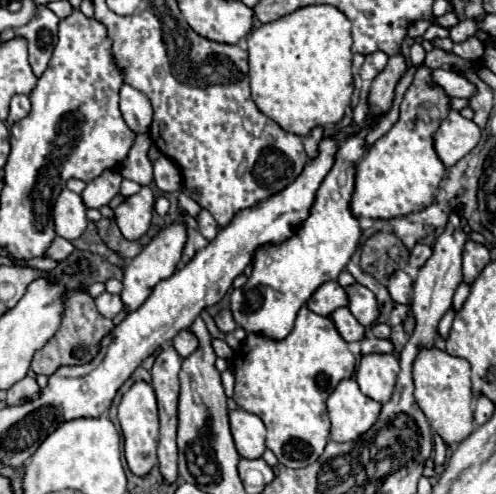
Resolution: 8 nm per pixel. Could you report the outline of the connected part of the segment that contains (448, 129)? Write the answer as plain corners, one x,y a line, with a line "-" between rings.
451,110
433,134
433,146
443,166
451,168
475,148
479,138
479,126
475,126
473,120
465,120
457,110

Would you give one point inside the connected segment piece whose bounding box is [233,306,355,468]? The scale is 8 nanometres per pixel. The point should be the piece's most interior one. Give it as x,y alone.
287,383

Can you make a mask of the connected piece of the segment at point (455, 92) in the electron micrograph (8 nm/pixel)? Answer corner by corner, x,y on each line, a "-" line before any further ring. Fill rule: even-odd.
435,70
431,74
431,78
445,88
445,92
451,98
469,98
475,92
475,86
471,86
471,82
467,82
463,76
459,76
457,72
451,70

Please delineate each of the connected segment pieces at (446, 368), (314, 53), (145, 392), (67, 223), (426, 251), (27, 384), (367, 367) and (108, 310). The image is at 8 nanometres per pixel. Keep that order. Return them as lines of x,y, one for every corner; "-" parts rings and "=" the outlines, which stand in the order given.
435,346
419,348
413,362
415,400
427,416
431,428
445,440
445,444
459,444
473,432
473,394
469,380
469,362
447,354
=
329,4
303,6
247,36
249,80
257,108
283,130
307,136
315,126
341,122
353,96
351,22
=
135,382
129,392
123,394
119,404
119,424
125,438
125,460
133,474
143,476
157,464
157,440
159,440
159,418
157,418
157,398
149,382
=
63,188
55,206
53,206
53,222
55,222
55,232
67,240
79,238
89,220
85,216
85,204
81,202
81,196
71,192
69,188
=
415,244
415,248
411,250
411,256
409,256
409,264
415,266
415,268
421,268
431,258
431,254
433,254
431,246
427,246
427,244
=
25,376
7,390
7,404
13,406
23,398
35,398
35,394
39,394
39,384
35,382
33,376
=
365,354
357,366
355,380
363,394
377,402
387,402
393,394
399,362
393,354
=
103,292
97,300
95,300
99,312
105,316
105,318
113,318
115,314
119,314
123,310
123,302
119,296
115,294
109,294
109,292

